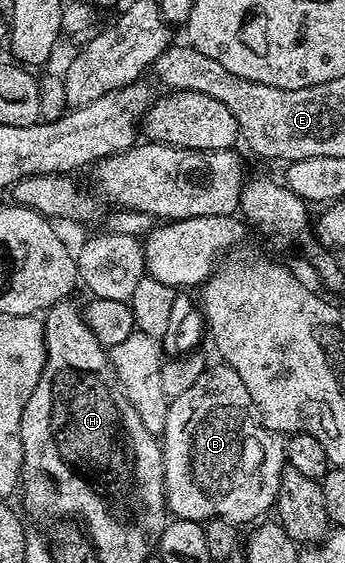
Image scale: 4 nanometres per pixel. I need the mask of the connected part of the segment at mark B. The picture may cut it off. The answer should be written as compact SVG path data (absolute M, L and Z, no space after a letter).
M224 364L216 365L210 365L205 369L203 376L199 376L199 380L195 384L191 384L191 388L187 388L187 392L183 392L183 396L174 398L169 403L169 419L165 425L164 435L160 439L161 459L165 465L165 505L173 518L186 518L202 524L208 522L210 518L222 518L234 524L242 524L241 522L253 524L264 519L268 515L265 513L268 510L270 513L276 507L277 497L279 496L279 480L287 468L285 438L280 433L270 430L264 420L261 419L261 413L255 404L255 400L251 400L251 392L247 392L243 380L239 380L239 372L235 372Z

